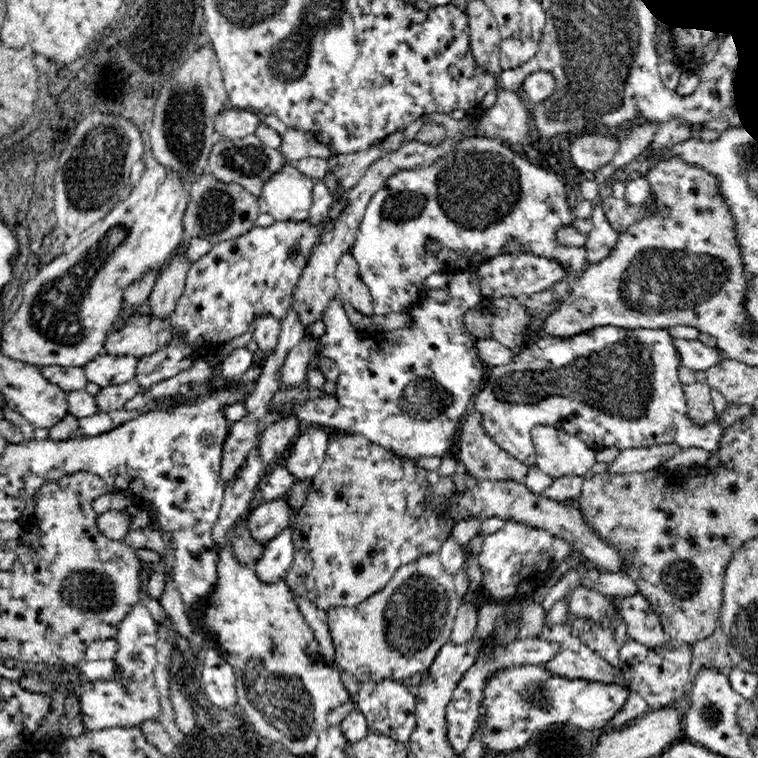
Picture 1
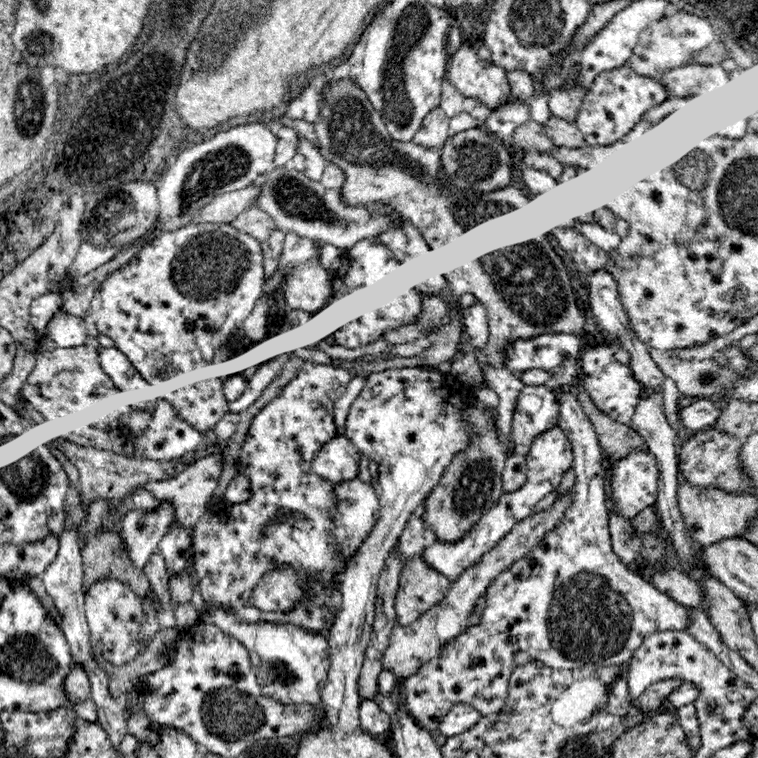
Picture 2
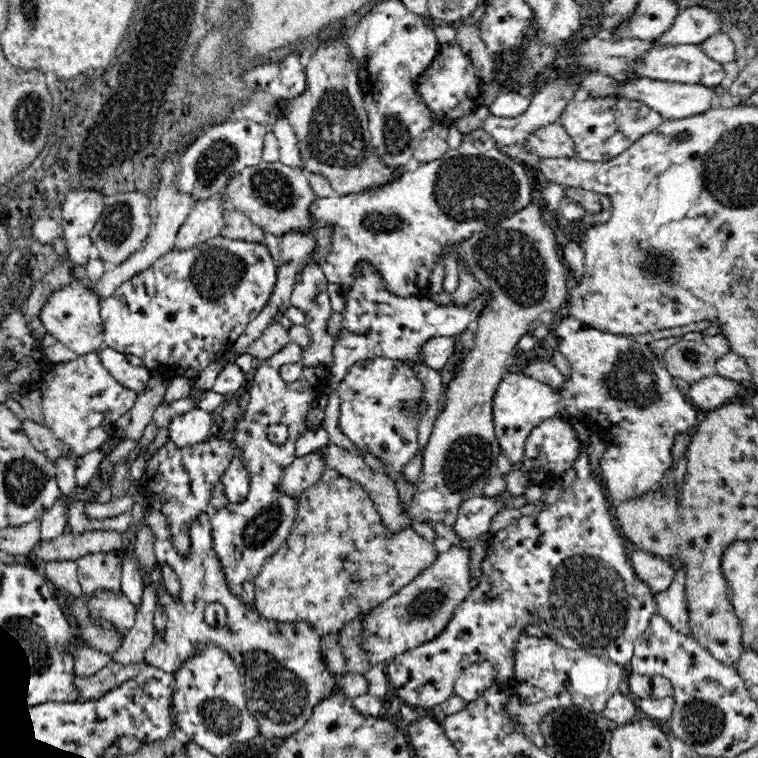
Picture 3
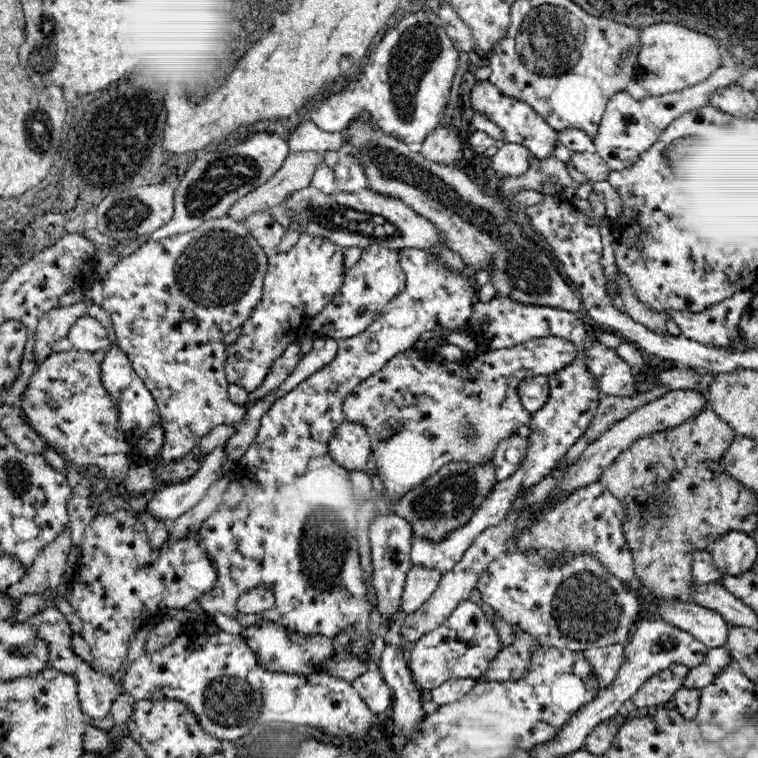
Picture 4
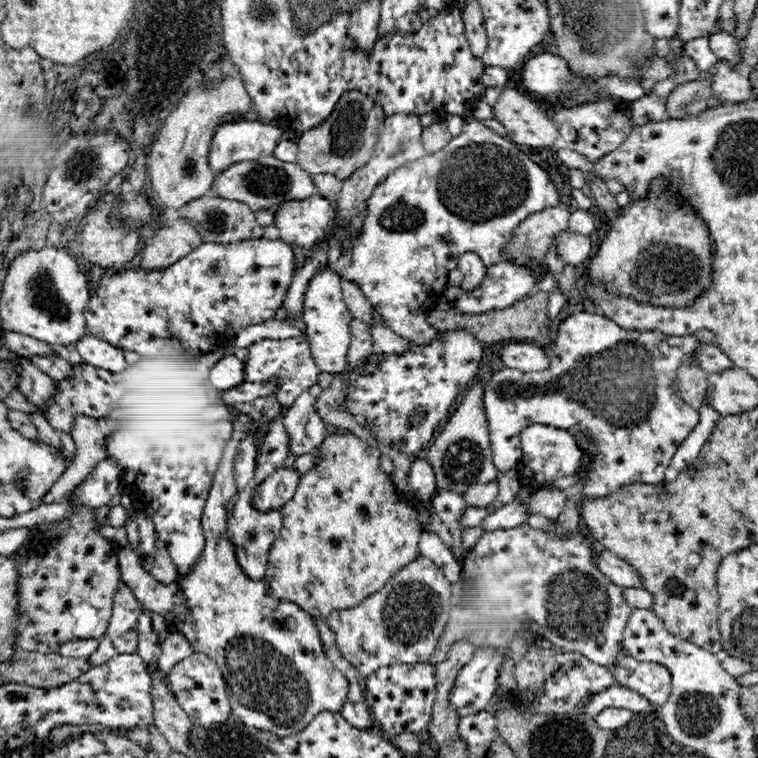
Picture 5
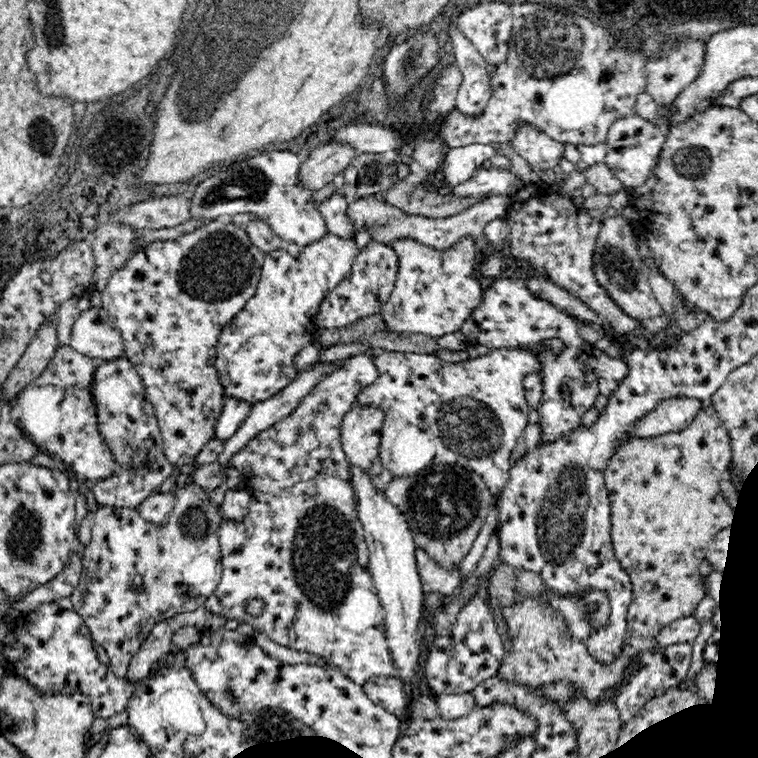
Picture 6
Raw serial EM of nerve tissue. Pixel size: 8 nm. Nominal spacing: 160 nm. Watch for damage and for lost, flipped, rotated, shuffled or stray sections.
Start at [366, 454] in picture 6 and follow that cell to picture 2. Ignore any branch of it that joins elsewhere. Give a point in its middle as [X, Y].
[339, 460]

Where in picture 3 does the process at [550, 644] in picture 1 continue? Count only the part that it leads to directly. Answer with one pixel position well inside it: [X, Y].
[474, 681]

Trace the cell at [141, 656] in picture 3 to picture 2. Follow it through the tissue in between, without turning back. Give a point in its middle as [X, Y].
[177, 548]

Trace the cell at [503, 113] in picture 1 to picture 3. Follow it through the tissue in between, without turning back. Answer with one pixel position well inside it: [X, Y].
[551, 141]

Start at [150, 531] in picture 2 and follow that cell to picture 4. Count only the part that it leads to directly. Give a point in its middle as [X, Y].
[176, 499]

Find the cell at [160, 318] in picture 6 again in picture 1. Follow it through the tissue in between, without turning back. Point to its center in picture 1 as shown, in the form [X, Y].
[224, 293]

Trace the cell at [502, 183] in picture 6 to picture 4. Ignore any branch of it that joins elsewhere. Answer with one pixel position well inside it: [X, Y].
[513, 161]

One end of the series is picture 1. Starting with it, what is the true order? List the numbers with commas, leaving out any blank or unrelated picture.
1, 5, 3, 2, 4, 6

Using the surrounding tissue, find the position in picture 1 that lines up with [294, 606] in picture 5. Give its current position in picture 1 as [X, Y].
[309, 614]

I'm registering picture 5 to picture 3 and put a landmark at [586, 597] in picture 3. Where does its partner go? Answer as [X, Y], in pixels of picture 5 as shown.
[574, 604]

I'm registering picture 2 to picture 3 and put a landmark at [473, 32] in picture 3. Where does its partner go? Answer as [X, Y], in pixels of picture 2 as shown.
[472, 6]

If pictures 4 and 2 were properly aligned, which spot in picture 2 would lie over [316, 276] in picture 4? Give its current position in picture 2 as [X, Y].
[308, 268]

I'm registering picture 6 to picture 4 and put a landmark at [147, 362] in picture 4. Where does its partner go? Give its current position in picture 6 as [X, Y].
[146, 362]

